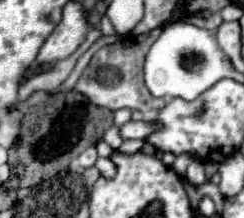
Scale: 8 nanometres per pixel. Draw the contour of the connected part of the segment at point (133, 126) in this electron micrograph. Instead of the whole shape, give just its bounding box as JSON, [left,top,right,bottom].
[120,120,156,140]

